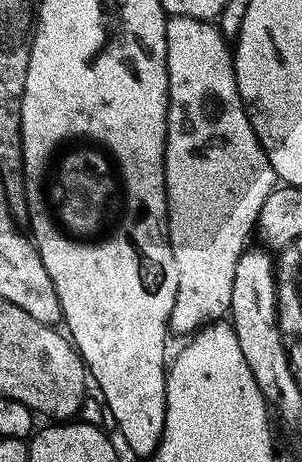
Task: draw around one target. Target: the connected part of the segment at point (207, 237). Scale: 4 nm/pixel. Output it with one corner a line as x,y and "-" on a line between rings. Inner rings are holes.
170,17
166,28
167,65
169,66
170,80
170,113
167,115
167,150
166,150
166,182
167,182
167,232
171,236
171,249
173,258
177,262
177,302
173,306
173,314
169,325
172,337
183,336
190,338
208,324
220,323
230,313
233,302
233,282
237,278
237,262
244,252
248,251
247,242
253,238
259,223
259,216
269,196
273,195
280,183
269,155
263,149
262,142
251,125
247,108
243,104
241,94
238,92
235,66
233,63
233,48
227,45
227,40
215,29
216,25
206,20

